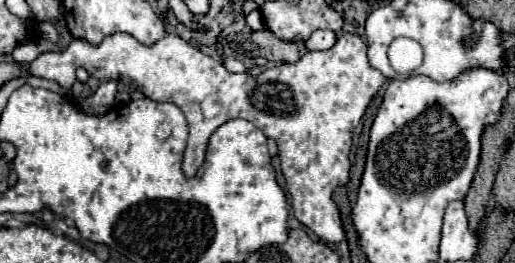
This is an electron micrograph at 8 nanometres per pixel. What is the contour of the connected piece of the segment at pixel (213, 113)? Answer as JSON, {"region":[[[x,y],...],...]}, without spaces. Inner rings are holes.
{"region":[[[115,34],[103,40],[99,46],[91,46],[85,40],[73,40],[65,52],[43,52],[29,64],[29,76],[39,76],[45,80],[53,80],[63,88],[71,88],[75,82],[75,68],[83,66],[91,76],[99,80],[121,80],[125,86],[141,90],[147,98],[155,102],[171,102],[179,106],[189,122],[189,140],[185,148],[183,172],[185,176],[193,176],[197,168],[205,162],[205,152],[211,134],[231,118],[245,118],[263,130],[267,138],[273,138],[279,148],[281,170],[287,182],[287,192],[291,196],[291,206],[295,218],[307,226],[319,240],[325,244],[341,244],[345,240],[345,232],[341,226],[339,210],[333,202],[333,190],[349,180],[349,150],[353,142],[353,130],[365,114],[371,98],[383,86],[385,76],[375,70],[367,60],[367,44],[357,34],[343,34],[337,38],[335,46],[323,52],[307,52],[295,64],[279,64],[267,68],[259,76],[249,74],[231,74],[227,68],[209,58],[205,52],[191,48],[175,34],[167,34],[159,44],[143,46],[133,36]]]}

